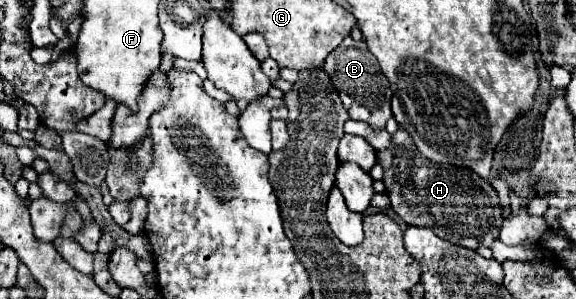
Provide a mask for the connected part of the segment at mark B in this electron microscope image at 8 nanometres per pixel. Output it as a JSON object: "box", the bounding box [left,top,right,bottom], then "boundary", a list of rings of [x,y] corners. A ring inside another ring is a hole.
{"box":[325,37,393,129],"boundary":[[[345,37],[343,43],[329,53],[325,59],[325,73],[331,77],[335,89],[339,91],[339,97],[349,111],[351,119],[367,121],[375,129],[385,127],[385,121],[393,115],[391,113],[391,87],[387,83],[387,77],[381,73],[377,59],[367,49],[365,41],[353,41],[351,37]]]}

